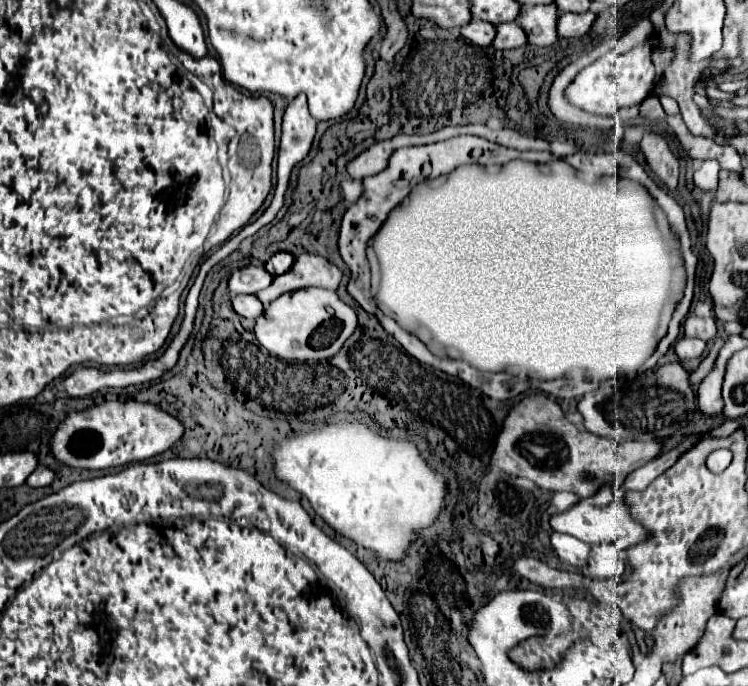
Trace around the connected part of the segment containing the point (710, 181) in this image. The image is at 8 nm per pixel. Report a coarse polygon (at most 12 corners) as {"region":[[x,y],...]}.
{"region":[[704,161],[694,173],[696,187],[716,191],[720,165]]}

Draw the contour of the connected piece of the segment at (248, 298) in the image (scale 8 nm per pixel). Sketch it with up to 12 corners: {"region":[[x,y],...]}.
{"region":[[234,295],[232,305],[238,315],[256,319],[264,305],[256,295]]}

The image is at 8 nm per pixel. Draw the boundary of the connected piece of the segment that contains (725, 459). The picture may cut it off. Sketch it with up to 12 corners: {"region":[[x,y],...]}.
{"region":[[716,449],[708,455],[706,467],[712,473],[724,471],[732,461],[728,449]]}

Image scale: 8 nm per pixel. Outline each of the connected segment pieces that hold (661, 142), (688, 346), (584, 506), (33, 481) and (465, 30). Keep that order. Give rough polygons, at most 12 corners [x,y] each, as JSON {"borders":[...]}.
{"borders":[[[644,133],[640,147],[650,169],[670,191],[678,185],[680,163],[668,141]],[[684,337],[676,343],[680,359],[702,357],[706,341]],[[612,489],[582,499],[550,525],[584,543],[616,543],[622,551],[650,539],[650,531]],[[40,465],[30,477],[30,487],[46,487],[54,481],[54,471]],[[472,19],[462,35],[474,45],[488,47],[496,25]]]}

